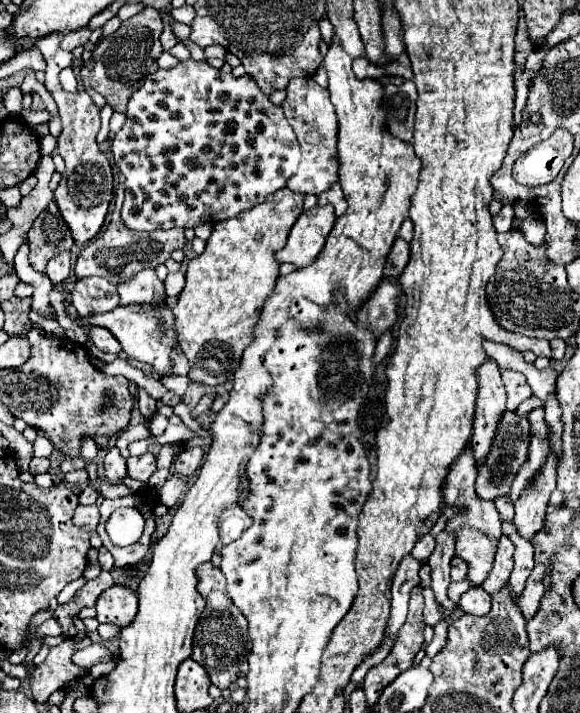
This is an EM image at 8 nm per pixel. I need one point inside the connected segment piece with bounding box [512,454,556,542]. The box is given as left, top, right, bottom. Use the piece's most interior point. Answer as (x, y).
(530, 511)

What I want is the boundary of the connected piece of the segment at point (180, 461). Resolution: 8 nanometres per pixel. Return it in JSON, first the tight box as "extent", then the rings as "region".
{"extent":[176,446,204,476],"region":[[[200,446],[182,450],[182,452],[176,456],[176,472],[182,474],[182,476],[192,476],[192,474],[200,468],[202,456],[204,456],[204,450],[202,450]]]}

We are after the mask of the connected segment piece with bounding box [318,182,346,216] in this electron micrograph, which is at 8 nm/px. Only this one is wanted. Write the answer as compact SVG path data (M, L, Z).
M336 182L336 186L332 186L330 192L324 192L318 196L318 206L326 206L326 204L332 204L334 210L336 210L336 216L344 214L346 210L346 202L344 202L344 194L340 194L340 186Z

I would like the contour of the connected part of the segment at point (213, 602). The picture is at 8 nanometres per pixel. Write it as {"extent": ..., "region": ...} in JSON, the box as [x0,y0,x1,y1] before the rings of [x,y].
{"extent":[192,562,252,688],"region":[[[212,562],[200,566],[200,594],[206,598],[204,614],[200,616],[200,622],[194,630],[194,652],[192,658],[206,668],[210,680],[218,688],[230,688],[238,674],[248,672],[248,650],[252,648],[252,642],[248,638],[248,622],[240,614],[240,610],[234,606],[226,592],[226,578],[220,568],[216,568]]]}

